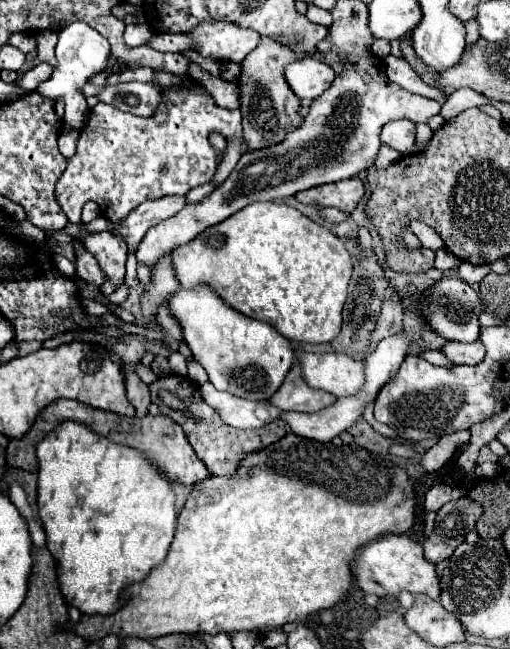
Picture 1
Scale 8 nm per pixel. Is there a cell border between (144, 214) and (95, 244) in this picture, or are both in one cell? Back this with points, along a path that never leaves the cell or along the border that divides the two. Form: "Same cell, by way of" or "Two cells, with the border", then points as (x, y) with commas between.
Two cells, with the border (90, 234), (110, 231), (112, 232), (112, 234), (118, 235), (119, 237), (122, 237), (125, 240), (128, 249), (128, 257), (126, 258), (125, 284)

